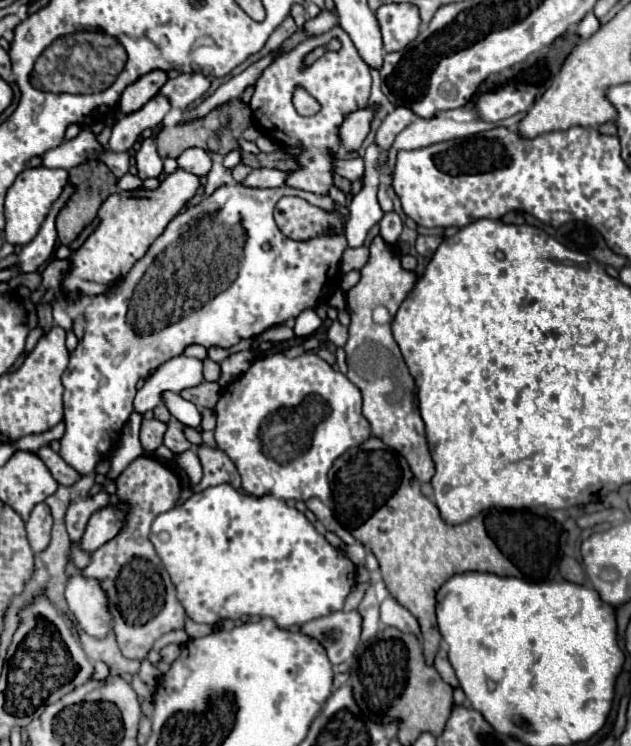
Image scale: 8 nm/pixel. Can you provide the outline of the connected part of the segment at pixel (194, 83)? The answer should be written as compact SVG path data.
M181 73L175 79L169 79L159 95L167 97L171 101L171 107L175 109L185 109L187 105L191 105L195 99L203 97L203 93L209 89L209 77L203 77L199 73Z

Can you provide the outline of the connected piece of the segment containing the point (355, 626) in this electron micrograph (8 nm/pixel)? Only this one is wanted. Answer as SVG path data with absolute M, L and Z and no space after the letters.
M357 609L349 613L339 611L329 617L321 617L305 623L301 631L319 639L325 645L331 663L339 665L355 653L361 637L361 621L363 619Z

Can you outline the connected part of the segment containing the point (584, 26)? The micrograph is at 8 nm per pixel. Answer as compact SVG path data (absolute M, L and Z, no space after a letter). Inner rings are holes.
M591 11L591 13L587 13L587 17L577 25L577 33L579 33L583 39L587 39L587 37L591 37L599 27L601 27L601 21L599 21L599 17Z

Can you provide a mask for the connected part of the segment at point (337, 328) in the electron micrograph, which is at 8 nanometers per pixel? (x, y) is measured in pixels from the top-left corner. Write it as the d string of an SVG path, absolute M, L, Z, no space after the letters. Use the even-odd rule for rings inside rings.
M335 321L335 323L329 327L329 331L323 335L323 339L329 341L329 343L333 343L333 345L337 345L337 347L341 347L341 345L345 345L345 341L347 341L347 329L345 329L339 321Z

